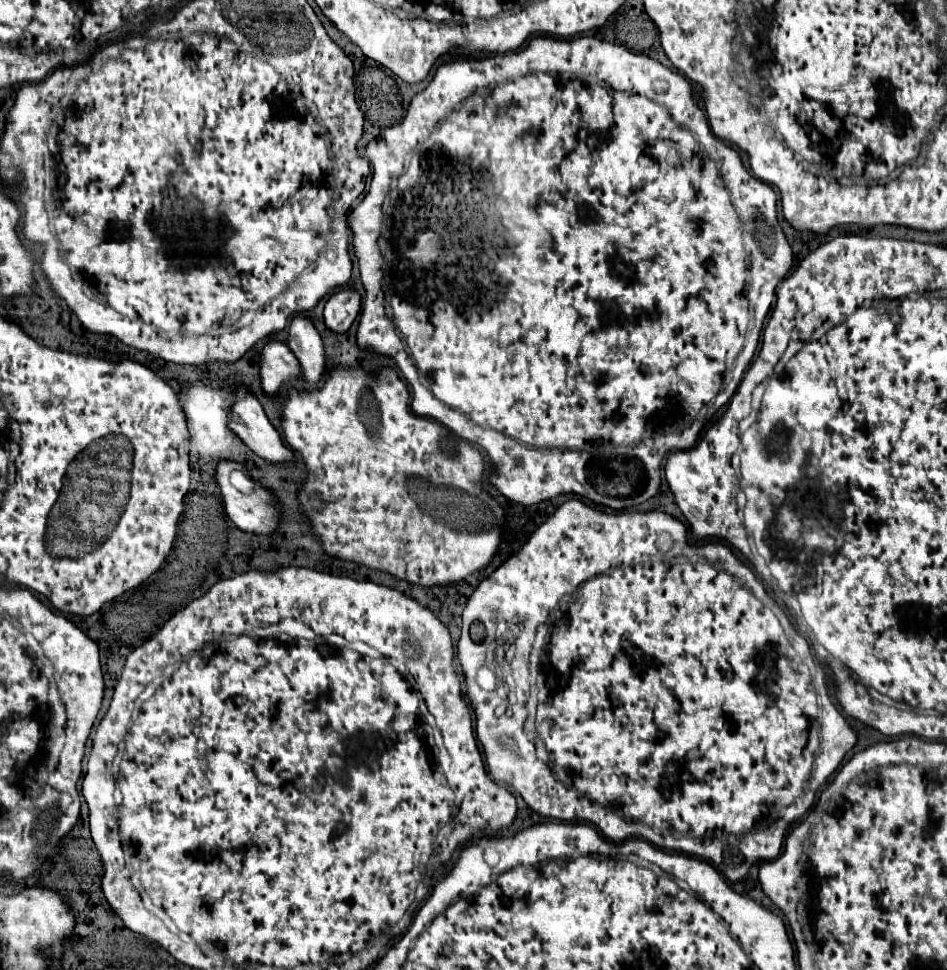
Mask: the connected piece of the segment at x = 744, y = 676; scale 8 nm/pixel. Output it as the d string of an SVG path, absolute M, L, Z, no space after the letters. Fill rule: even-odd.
M567 500L567 502L565 502L565 504L561 504L561 506L559 506L559 508L557 508L557 510L555 510L555 512L553 512L553 514L551 514L551 516L549 516L549 518L547 518L547 520L545 520L545 522L543 522L543 524L541 524L541 526L539 526L539 528L537 528L537 530L535 530L535 534L533 534L533 536L531 536L531 538L529 538L529 540L527 540L527 542L525 542L525 544L523 544L523 548L521 548L521 550L519 550L519 552L515 552L515 554L513 554L513 556L511 556L511 558L509 558L509 560L507 560L507 562L505 562L505 564L501 564L501 566L499 566L499 568L497 568L497 570L495 570L495 572L493 572L493 574L489 574L489 576L487 576L487 578L485 578L485 580L483 580L483 582L481 582L481 584L479 584L479 586L477 586L477 588L475 588L475 590L473 590L473 594L471 594L471 596L469 596L469 600L467 600L467 606L465 606L465 610L463 610L463 614L461 614L461 616L463 616L463 632L461 632L461 640L459 640L459 644L457 644L457 648L459 648L459 654L457 654L457 658L459 658L459 664L461 664L461 668L463 668L463 672L465 672L465 676L467 676L467 700L469 700L469 702L471 702L471 704L473 704L473 710L475 710L475 716L477 716L477 740L479 740L479 744L481 744L481 746L483 746L483 754L485 754L485 764L487 764L487 768L489 768L489 774L491 774L491 778L493 778L493 780L495 780L495 782L499 782L499 784L505 784L505 786L513 786L513 788L515 788L515 790L517 790L517 792L519 792L519 794L521 794L521 796L523 796L523 800L525 800L525 802L527 802L527 804L529 804L529 808L533 808L533 810L535 810L535 812L537 812L537 814L541 814L541 816L551 816L551 818L557 818L557 820L571 820L571 822L577 822L577 820L583 820L583 822L591 822L591 824L595 824L595 826L597 826L597 828L599 828L599 830L601 830L601 832L603 832L603 836L605 836L605 838L609 838L609 840L611 840L611 842L623 842L623 840L627 840L627 838L643 838L643 840L647 840L647 842L651 842L651 844L655 844L655 846L659 846L659 848L665 848L665 850L677 850L677 852L683 852L683 854L691 854L691 856L699 856L699 858L703 858L703 860L707 860L707 862L711 862L711 864L713 864L713 866L715 866L715 868L717 868L717 870L719 870L719 872L721 872L721 874L723 874L723 876L725 876L725 878L727 878L727 880L729 880L729 882L737 882L737 880L741 880L741 878L743 878L743 876L745 876L745 874L747 874L747 872L749 872L749 868L751 868L751 866L753 866L753 864L755 864L755 862L761 862L761 860L773 860L773 858L777 858L777 856L779 856L779 852L781 852L781 846L783 846L783 840L785 840L785 834L787 834L787 828L789 828L789 826L791 826L791 824L793 824L793 822L795 822L795 820L799 820L799 818L803 818L803 814L807 814L807 810L809 810L809 808L811 808L811 806L813 806L813 802L815 802L815 794L817 794L817 788L821 788L821 786L823 786L823 784L825 784L825 780L827 780L827 778L829 778L829 774L831 774L831 772L835 772L835 768L837 768L837 766L839 766L839 764L841 764L841 762L843 762L843 756L845 756L845 754L847 754L847 752L849 752L849 750L851 750L851 748L853 748L853 746L855 746L855 742L857 742L857 734L855 734L855 730L853 730L853 728L851 728L851 726L849 726L849 724L847 724L847 720L845 720L845 718L843 718L843 714L841 714L841 712L839 712L839 708L837 708L837 706L835 706L835 704L833 704L833 698L831 698L831 696L829 696L829 682L827 682L827 672L825 672L825 668L823 668L823 666L821 666L821 664L819 664L819 662L815 662L815 660L813 660L813 656L811 656L811 648L809 648L809 644L807 644L807 640L805 640L805 638L803 638L803 636L801 636L801 634L799 634L799 632L797 632L797 630L795 630L795 628L793 628L793 626L791 626L791 622L789 622L789 620L787 620L787 616L785 616L785 614L783 614L783 610L781 610L781 608L779 608L779 606L777 606L777 604L775 604L775 600L773 600L773 598L771 598L771 596L769 596L769 594L767 594L767 592L765 592L765 588L763 588L763 584L761 584L761 581L760 581L760 580L759 580L759 578L758 578L758 577L757 577L757 576L756 576L756 575L755 575L755 574L753 574L753 573L754 573L754 571L753 571L753 569L751 569L751 567L750 567L750 566L749 566L749 565L748 565L748 564L747 564L747 563L746 563L746 562L744 562L744 561L742 561L742 560L741 560L741 559L739 559L739 558L738 558L738 557L737 557L737 555L736 555L736 554L733 554L733 550L732 550L732 548L731 548L731 547L730 547L730 546L728 546L728 545L727 545L727 544L725 544L725 543L724 543L724 542L719 542L719 541L718 541L718 542L716 542L716 543L715 543L715 542L712 542L712 541L709 541L709 542L706 542L706 543L708 543L708 544L703 544L703 543L695 543L695 544L691 544L691 546L689 546L689 536L687 536L687 528L685 528L685 526L683 526L683 522L679 522L679 520L675 520L675 518L673 518L673 516L669 516L669 514L665 514L665 512L647 512L647 514L633 514L633 512L621 512L621 514L605 514L605 512L601 512L601 510L597 510L597 508L593 508L593 506L589 506L589 504L585 504L585 502L581 502L581 500ZM473 622L483 622L483 626L485 626L485 630L487 630L487 638L485 638L485 640L483 640L483 642L473 642L473 640L471 640L471 636L469 636L469 628L471 628L471 624L473 624ZM499 622L505 622L505 624L509 624L509 630L527 630L527 638L535 638L535 641L534 641L534 647L533 647L533 640L525 640L525 632L521 632L521 640L517 640L517 632L509 632L509 636L505 636L505 640L497 640L497 648L493 648L493 652L489 652L489 644L491 644L491 642L495 642L495 638L497 638L497 626L499 626ZM550 633L551 633L551 654L549 654L549 656L547 656L547 670L545 670L545 672L541 672L541 678L539 678L539 680L537 680L537 679L536 679L536 678L537 678L537 675L538 675L538 673L539 673L539 672L540 672L540 663L539 663L539 662L540 662L540 660L541 660L541 657L542 657L542 655L543 655L543 652L544 652L544 649L545 649L545 646L546 646L546 644L547 644L547 640L548 640L548 637L549 637L549 635L550 635ZM809 670L811 670L811 674L813 674L813 676L817 676L817 692L815 692L815 686L813 686L813 676L811 676L811 674L809 674ZM536 680L537 680L537 686L539 686L539 708L537 708L537 738L533 738L533 736L527 736L527 734L525 734L525 728L523 728L523 724L525 724L525 720L527 720L527 708L525 708L525 702L527 702L527 698L530 698L530 695L531 695L531 694L533 694L533 693L535 693L535 691L536 691L536 690L537 690L537 687L536 687ZM813 720L815 720L815 722L817 722L817 724L819 724L819 728L817 728L817 730L819 730L819 734L817 734L817 742L813 742L813 740L811 740L811 738L809 738L809 728L811 728L811 724L813 724Z

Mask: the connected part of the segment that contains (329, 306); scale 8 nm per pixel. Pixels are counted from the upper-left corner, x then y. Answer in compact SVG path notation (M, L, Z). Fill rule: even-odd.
M355 290L335 292L325 304L323 312L325 326L337 334L347 332L359 314L359 308L361 308L361 296Z

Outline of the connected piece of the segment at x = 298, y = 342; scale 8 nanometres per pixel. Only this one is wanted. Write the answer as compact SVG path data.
M297 314L289 326L289 342L287 346L299 360L303 368L303 378L311 384L319 382L325 372L325 352L323 342L311 320Z

